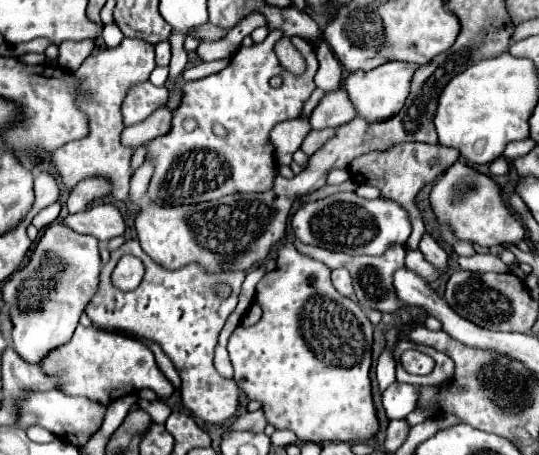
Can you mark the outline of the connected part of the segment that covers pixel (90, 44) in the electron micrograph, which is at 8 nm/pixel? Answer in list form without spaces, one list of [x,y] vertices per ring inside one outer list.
[[[80,40],[80,42],[62,42],[58,64],[68,72],[76,72],[82,62],[92,54],[96,48],[96,40]]]

